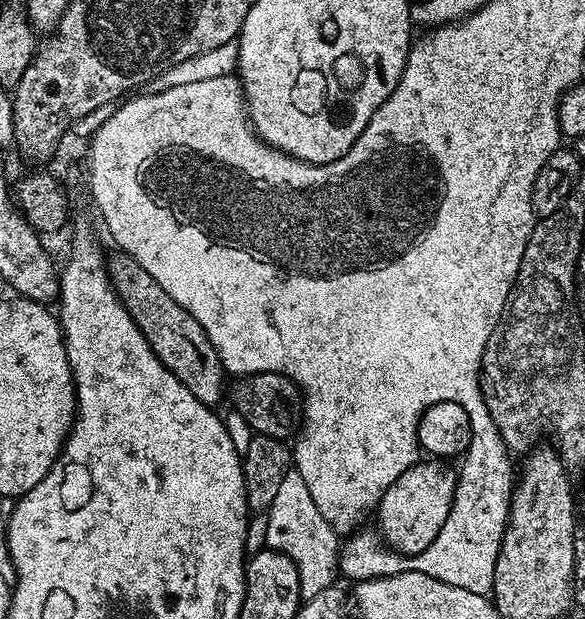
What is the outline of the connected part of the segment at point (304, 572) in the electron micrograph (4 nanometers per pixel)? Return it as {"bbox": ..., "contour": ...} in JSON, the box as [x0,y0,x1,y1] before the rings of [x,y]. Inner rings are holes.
{"bbox":[264,470,340,601],"contour":[[[291,470],[288,474],[284,474],[280,487],[276,489],[276,498],[272,498],[270,507],[264,513],[264,519],[266,519],[265,547],[288,554],[288,558],[296,562],[303,601],[316,598],[320,590],[335,587],[334,576],[339,575],[340,536],[332,530],[328,522],[324,522],[324,514],[316,510],[316,502],[312,502],[312,493],[309,492],[304,478],[300,478],[298,471]]]}

